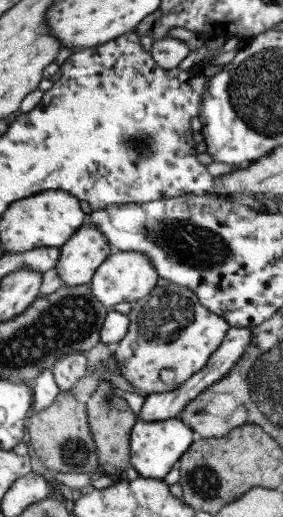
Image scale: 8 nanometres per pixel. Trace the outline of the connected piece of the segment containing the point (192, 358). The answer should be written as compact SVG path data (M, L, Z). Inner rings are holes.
M170 281L169 285L156 286L145 298L131 304L126 335L112 347L113 357L119 365L122 377L145 396L150 393L167 392L179 387L181 383L205 366L226 337L228 329L230 329L229 323L221 315L206 309L193 291ZM162 369L175 371L173 385L162 381L160 378Z

